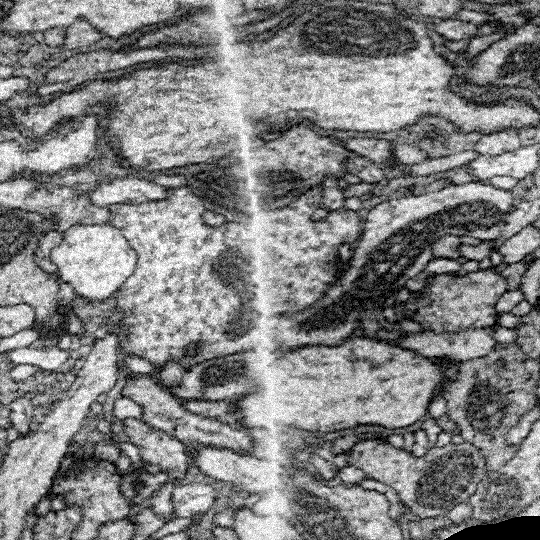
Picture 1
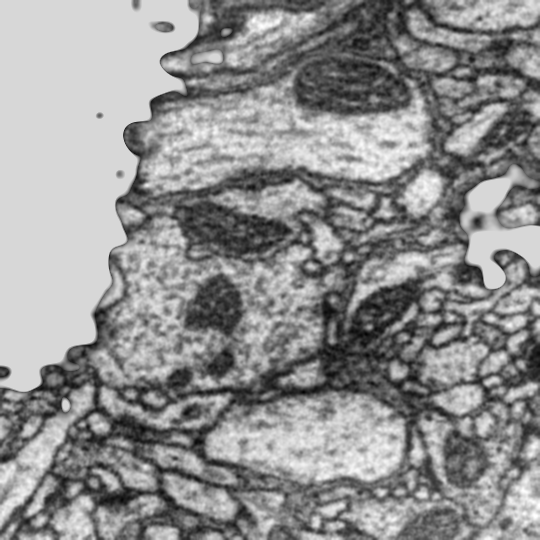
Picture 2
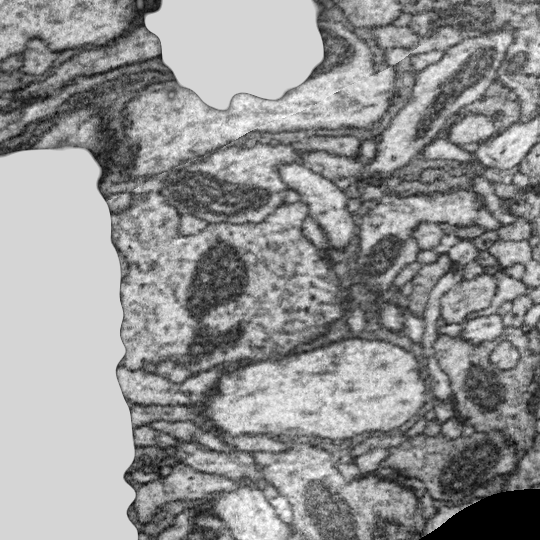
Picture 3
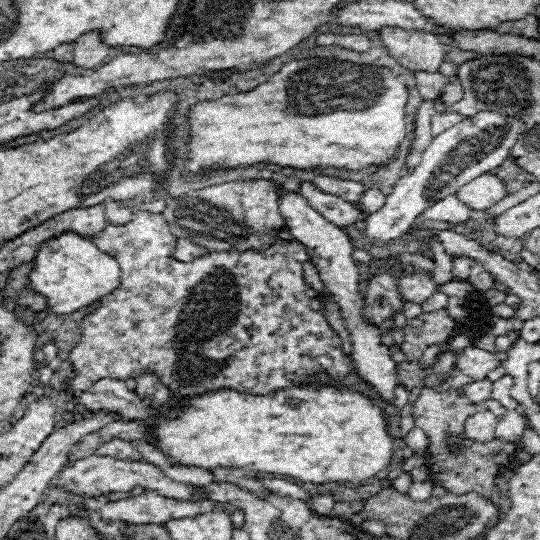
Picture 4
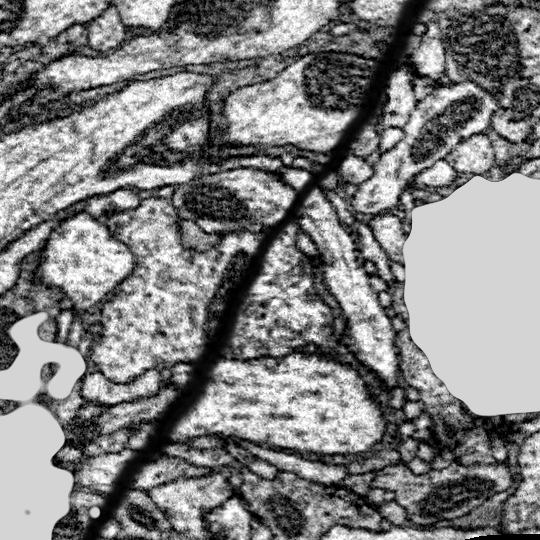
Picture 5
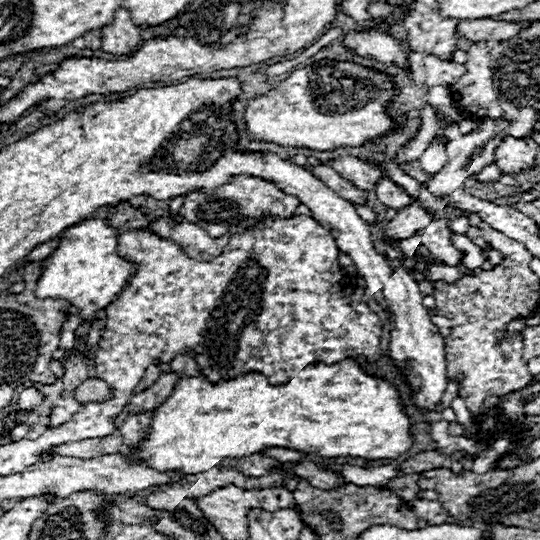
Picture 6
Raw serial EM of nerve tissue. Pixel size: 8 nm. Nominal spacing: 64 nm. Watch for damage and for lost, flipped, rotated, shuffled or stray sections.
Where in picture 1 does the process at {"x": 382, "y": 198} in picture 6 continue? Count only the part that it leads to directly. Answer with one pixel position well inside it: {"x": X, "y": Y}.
{"x": 406, "y": 155}

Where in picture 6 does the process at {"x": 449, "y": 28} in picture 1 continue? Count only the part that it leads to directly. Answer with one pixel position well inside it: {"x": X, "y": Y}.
{"x": 438, "y": 74}

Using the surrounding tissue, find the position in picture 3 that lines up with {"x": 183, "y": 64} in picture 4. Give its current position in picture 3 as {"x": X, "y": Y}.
{"x": 134, "y": 52}

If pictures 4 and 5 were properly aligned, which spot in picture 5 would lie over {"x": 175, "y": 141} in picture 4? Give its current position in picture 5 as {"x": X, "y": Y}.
{"x": 190, "y": 128}

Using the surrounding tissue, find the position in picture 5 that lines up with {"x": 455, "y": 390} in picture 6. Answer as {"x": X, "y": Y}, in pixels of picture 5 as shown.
{"x": 411, "y": 385}

